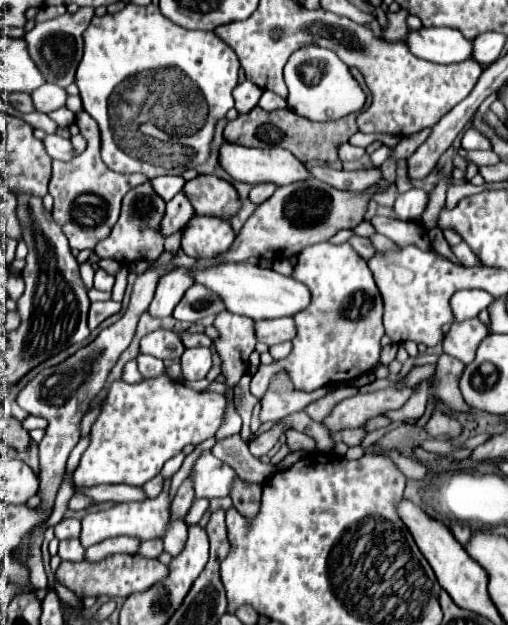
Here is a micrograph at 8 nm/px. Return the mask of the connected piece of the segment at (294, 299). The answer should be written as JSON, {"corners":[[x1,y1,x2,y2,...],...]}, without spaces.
{"corners":[[220,262,216,266,204,268,204,270,190,270,190,276,194,284,202,284,224,302,226,310,232,314,242,314,252,320,268,320,268,318,282,318,282,316,294,316,310,302,310,292,304,284,298,284,296,280,288,276,280,276,274,270,260,268,254,264,234,264,234,262]]}

